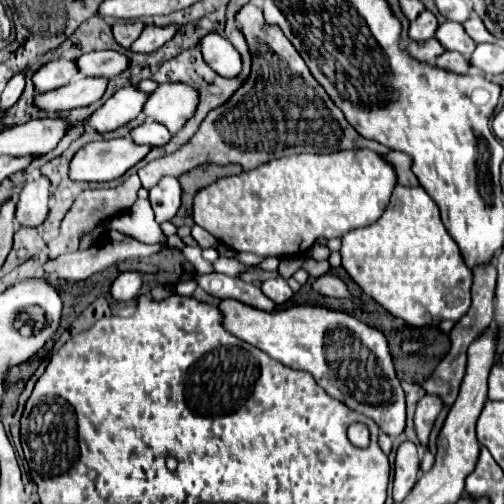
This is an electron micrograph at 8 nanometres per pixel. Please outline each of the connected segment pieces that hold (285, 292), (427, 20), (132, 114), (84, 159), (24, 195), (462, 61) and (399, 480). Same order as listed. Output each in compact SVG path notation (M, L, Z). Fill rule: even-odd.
M272 278L272 280L266 280L262 284L262 292L272 298L276 304L284 304L286 300L292 298L292 290L288 286L288 282L284 278Z
M422 12L422 16L418 16L418 20L410 22L410 38L412 40L428 40L436 34L438 28L438 20L432 12Z
M134 86L120 88L108 102L98 108L90 120L88 126L98 130L98 132L110 132L116 130L118 126L134 120L142 112L142 104L146 102L146 94L136 90Z
M130 138L88 142L70 160L70 180L76 182L110 182L120 178L128 168L140 162L150 146L134 144Z
M46 176L28 180L20 192L20 200L16 206L16 220L22 226L42 224L48 216L48 198L50 198L50 180Z
M444 52L442 56L438 56L436 66L450 70L454 74L466 74L470 70L470 60L464 58L462 54L458 54L458 52Z
M402 442L396 452L396 474L392 488L392 496L396 502L402 502L408 496L408 492L416 486L418 470L420 470L418 446L414 442Z

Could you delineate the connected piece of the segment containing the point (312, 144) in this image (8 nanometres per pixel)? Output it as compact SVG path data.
M246 4L236 12L236 22L240 24L240 30L248 42L250 54L252 54L252 70L250 76L244 80L238 92L230 96L228 102L222 106L210 110L206 118L202 120L198 132L176 152L166 154L162 158L156 158L148 162L144 168L138 170L142 186L152 188L158 184L158 180L166 174L170 176L182 176L190 172L192 168L200 164L240 164L244 170L254 170L274 158L298 154L298 152L314 152L314 154L330 154L330 152L340 152L340 150L350 150L350 148L370 148L380 154L388 154L390 148L386 148L380 142L366 140L364 136L358 136L354 128L350 128L348 120L342 116L342 112L336 108L336 104L322 92L322 86L310 76L310 70L306 68L302 56L296 52L296 48L286 40L284 32L278 26L268 26L262 16L262 8L254 4Z

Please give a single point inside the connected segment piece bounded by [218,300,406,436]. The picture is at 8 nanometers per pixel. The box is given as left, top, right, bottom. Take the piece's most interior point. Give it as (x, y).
(315, 339)

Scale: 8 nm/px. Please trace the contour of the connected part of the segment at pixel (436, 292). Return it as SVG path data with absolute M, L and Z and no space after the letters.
M396 186L392 200L378 222L366 228L358 228L342 236L342 266L350 274L350 278L378 304L382 304L392 316L402 318L410 326L434 326L440 320L456 322L470 308L470 288L472 288L472 270L466 268L466 262L460 254L458 244L450 238L448 230L440 220L440 210L436 202L428 196L422 186L408 188Z

